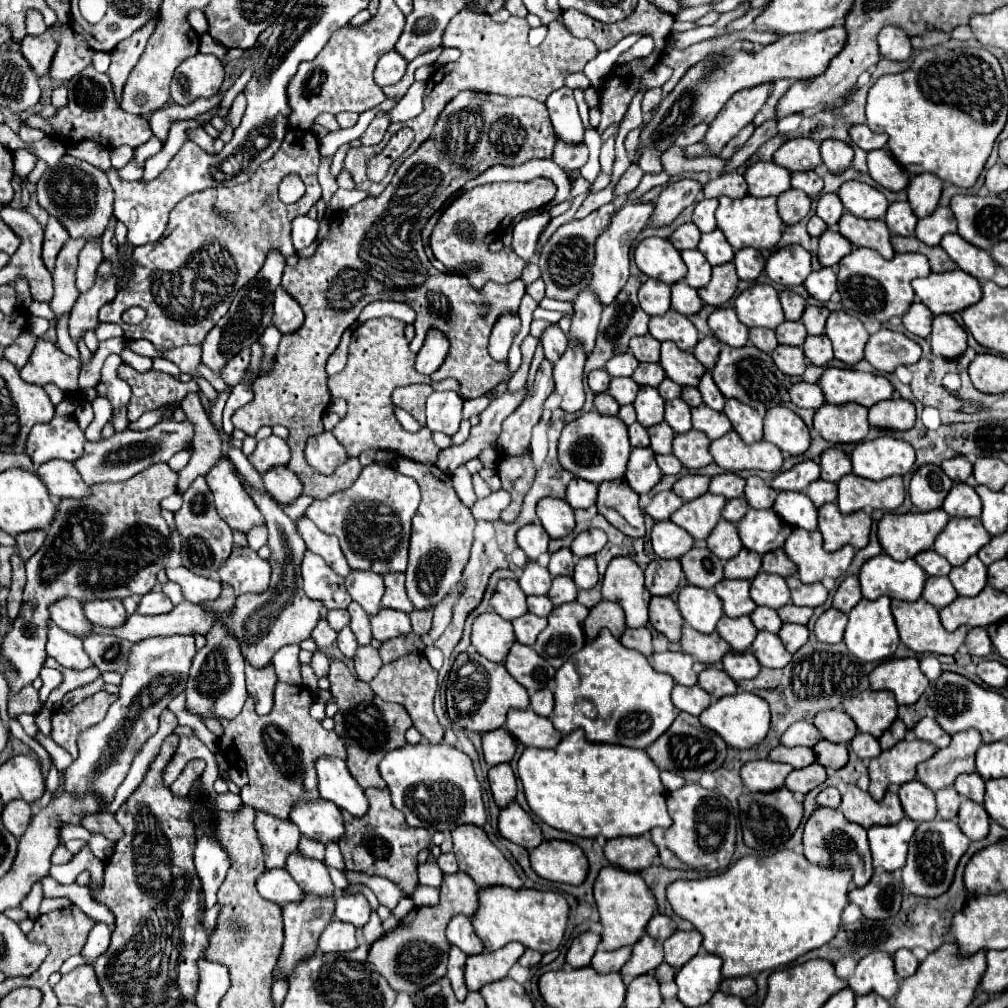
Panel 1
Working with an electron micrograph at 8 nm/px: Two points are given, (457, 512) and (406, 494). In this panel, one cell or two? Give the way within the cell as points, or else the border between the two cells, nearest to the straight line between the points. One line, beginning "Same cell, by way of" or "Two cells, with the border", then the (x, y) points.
Two cells, with the border (391, 465), (392, 468), (397, 469), (403, 475), (412, 477), (418, 483), (421, 492), (421, 504), (418, 506), (411, 521), (409, 562), (405, 573)

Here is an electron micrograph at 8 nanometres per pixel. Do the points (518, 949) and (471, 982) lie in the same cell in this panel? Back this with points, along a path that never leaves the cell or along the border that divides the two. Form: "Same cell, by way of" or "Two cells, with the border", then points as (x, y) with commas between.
Same cell, by way of (508, 954)

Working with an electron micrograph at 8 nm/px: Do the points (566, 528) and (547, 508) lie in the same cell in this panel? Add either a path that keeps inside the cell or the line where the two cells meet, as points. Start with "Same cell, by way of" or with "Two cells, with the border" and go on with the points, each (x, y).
Same cell, by way of (555, 522)

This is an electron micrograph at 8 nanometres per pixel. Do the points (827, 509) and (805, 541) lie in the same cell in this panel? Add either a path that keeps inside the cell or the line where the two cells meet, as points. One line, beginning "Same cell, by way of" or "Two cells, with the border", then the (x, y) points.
Two cells, with the border (817, 529), (822, 533), (824, 550), (827, 550), (828, 552), (837, 552), (838, 550), (841, 550), (844, 546), (847, 545), (853, 546), (857, 550)

